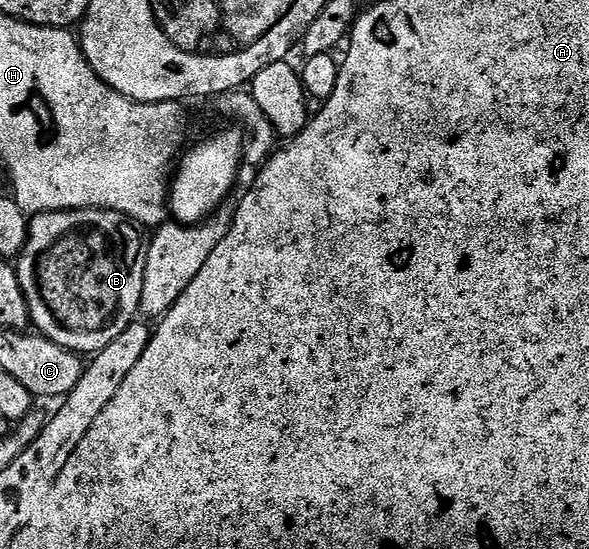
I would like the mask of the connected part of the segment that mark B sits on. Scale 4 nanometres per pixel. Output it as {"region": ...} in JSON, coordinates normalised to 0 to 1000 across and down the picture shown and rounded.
{"region":[[[104,381],[93,388],[59,388],[49,397],[49,406],[51,419],[44,430],[44,441],[37,459],[27,470],[27,495],[37,536],[44,546],[44,557],[51,568],[51,592],[88,625],[110,636],[121,636],[129,645],[158,647],[168,643],[177,632],[183,632],[183,625],[190,625],[190,617],[197,617],[197,610],[204,610],[204,603],[211,603],[236,576],[238,530],[244,530],[250,450],[244,432],[241,439],[243,419],[209,388],[183,384],[182,381]]]}

